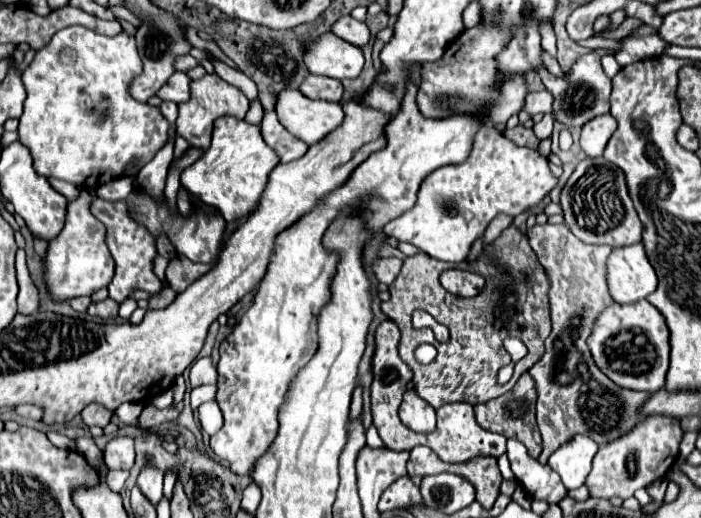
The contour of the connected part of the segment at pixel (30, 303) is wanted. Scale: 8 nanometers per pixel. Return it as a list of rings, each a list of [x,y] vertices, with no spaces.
[[[17,251],[17,281],[19,281],[19,297],[17,297],[17,311],[21,315],[31,315],[39,309],[39,293],[33,281],[29,279],[29,271],[25,265],[25,251]]]

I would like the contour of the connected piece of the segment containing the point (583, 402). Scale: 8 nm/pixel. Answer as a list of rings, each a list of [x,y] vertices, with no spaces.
[[[562,215],[549,216],[548,222],[527,229],[529,245],[551,283],[549,305],[553,329],[545,341],[543,357],[529,369],[537,389],[537,427],[543,439],[543,451],[537,461],[541,465],[547,463],[555,447],[563,445],[579,431],[591,435],[599,445],[609,443],[611,439],[619,439],[619,435],[625,435],[631,431],[631,427],[635,427],[637,421],[643,419],[637,413],[637,407],[649,395],[611,383],[611,379],[607,379],[591,363],[591,355],[585,343],[599,311],[613,303],[605,285],[605,261],[613,247],[587,245],[579,241],[567,225],[551,225],[563,223]]]

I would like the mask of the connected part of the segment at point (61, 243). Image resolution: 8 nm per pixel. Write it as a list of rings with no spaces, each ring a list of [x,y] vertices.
[[[83,188],[79,199],[71,201],[67,207],[65,227],[57,235],[57,239],[49,241],[47,253],[43,257],[43,275],[51,301],[69,301],[81,295],[93,295],[97,289],[107,287],[113,279],[115,261],[111,261],[111,253],[105,245],[105,227],[93,217],[90,204],[96,191],[93,188]]]

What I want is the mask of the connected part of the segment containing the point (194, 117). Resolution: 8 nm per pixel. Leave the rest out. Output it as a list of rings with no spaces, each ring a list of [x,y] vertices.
[[[205,75],[199,81],[191,81],[191,99],[185,103],[179,103],[179,117],[175,121],[177,125],[177,135],[183,135],[189,143],[193,143],[193,147],[205,149],[207,143],[211,143],[211,131],[213,131],[213,121],[221,115],[233,115],[237,119],[243,119],[245,113],[249,109],[249,101],[247,97],[233,85],[229,85],[227,81],[223,81],[221,77],[213,75]]]

